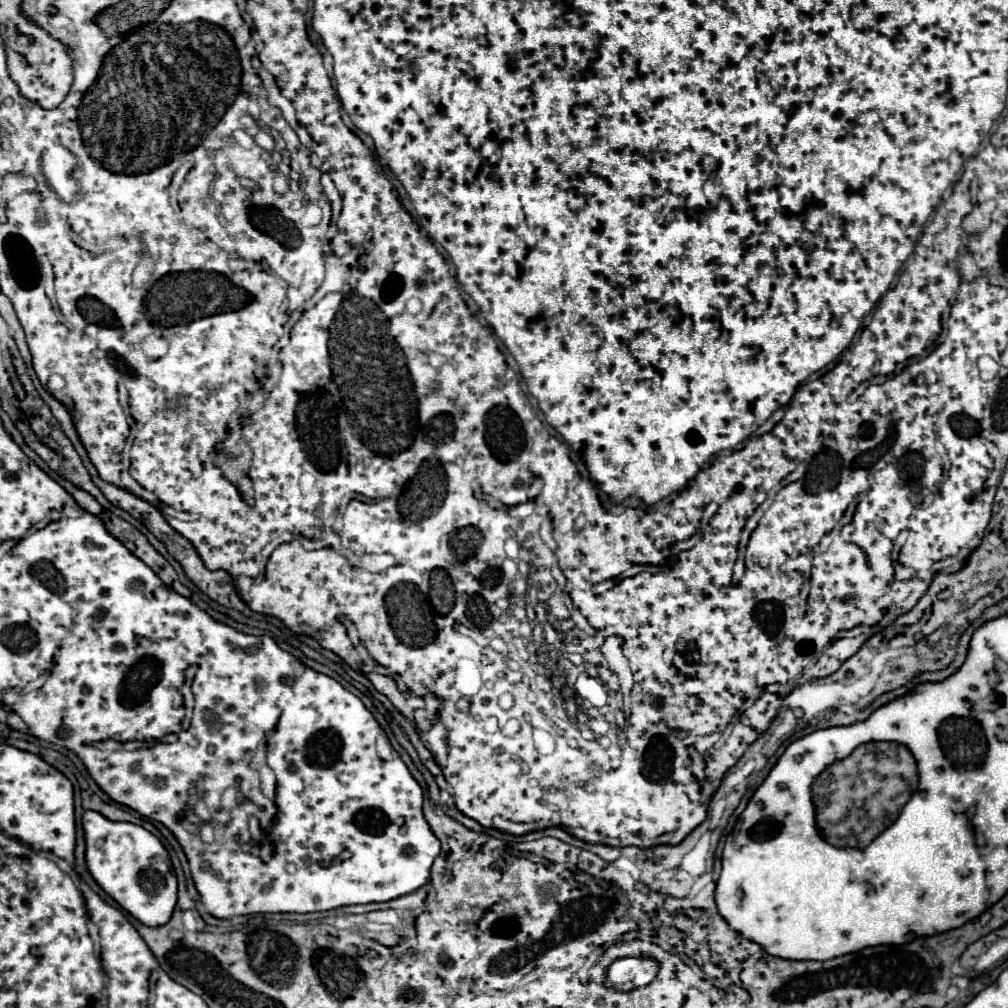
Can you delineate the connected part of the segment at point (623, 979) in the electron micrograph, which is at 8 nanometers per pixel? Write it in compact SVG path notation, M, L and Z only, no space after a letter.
M641 957L641 959L619 959L615 963L609 965L607 971L607 985L615 985L621 987L621 991L631 991L637 987L645 987L647 983L653 981L653 977L657 975L657 961Z

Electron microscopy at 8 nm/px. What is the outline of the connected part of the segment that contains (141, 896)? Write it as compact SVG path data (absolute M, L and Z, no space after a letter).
M85 811L83 829L85 829L85 841L87 841L87 851L85 851L87 869L93 875L93 879L101 885L101 889L107 895L111 895L127 913L131 913L143 925L161 927L163 923L169 923L177 905L177 877L173 873L169 855L161 845L161 841L139 825L125 823L125 821L109 821L97 811Z

